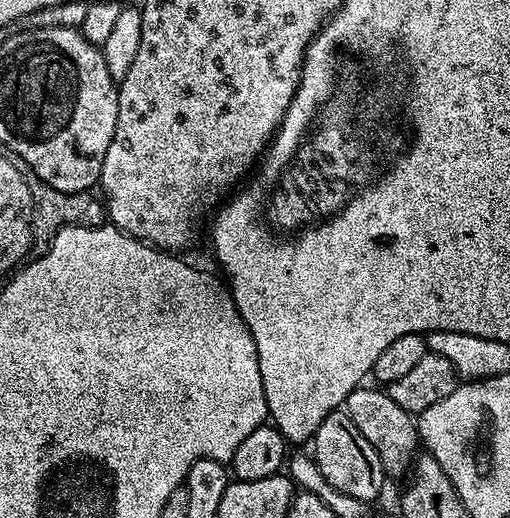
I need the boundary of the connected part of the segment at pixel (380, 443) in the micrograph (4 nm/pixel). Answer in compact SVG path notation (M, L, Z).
M361 386L352 391L344 399L342 411L348 415L350 422L354 422L354 426L358 426L358 431L366 437L366 442L374 446L384 467L385 477L403 477L411 469L412 462L418 455L418 437L413 413L402 410L398 402L389 398L387 391L376 386L368 387Z

